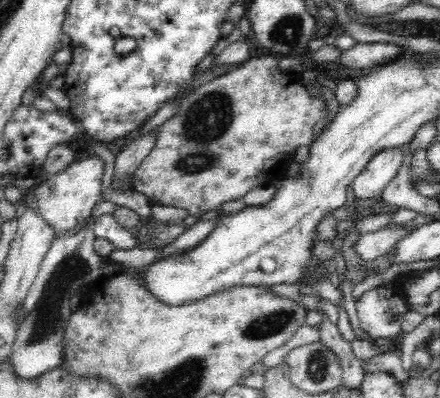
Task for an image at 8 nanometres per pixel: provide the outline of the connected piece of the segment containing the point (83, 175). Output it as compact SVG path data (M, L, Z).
M95 154L73 162L65 170L51 175L48 180L34 188L32 194L35 195L35 202L31 202L31 209L35 209L51 225L55 236L61 237L91 215L91 210L101 199L101 178L103 159Z

